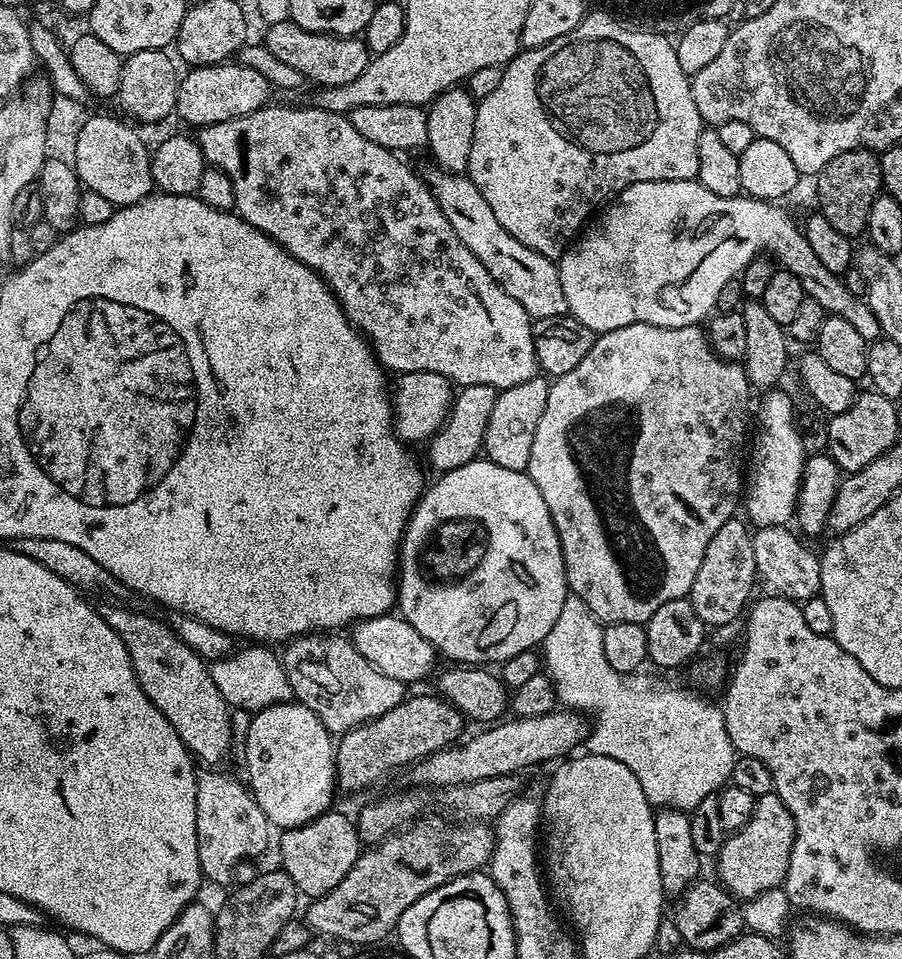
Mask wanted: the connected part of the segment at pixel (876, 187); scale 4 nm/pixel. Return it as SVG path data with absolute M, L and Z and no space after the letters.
M866 148L840 152L838 158L826 162L824 169L816 173L814 183L816 200L820 203L819 215L825 216L841 234L853 238L863 237L870 218L870 206L874 206L874 202L882 194L879 155Z

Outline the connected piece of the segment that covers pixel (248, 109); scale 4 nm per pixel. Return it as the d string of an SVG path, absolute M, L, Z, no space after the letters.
M242 62L223 64L201 64L187 69L189 72L179 77L180 85L176 95L175 115L181 116L188 124L207 126L242 118L269 103L268 95L274 92L268 79L258 70L247 68Z

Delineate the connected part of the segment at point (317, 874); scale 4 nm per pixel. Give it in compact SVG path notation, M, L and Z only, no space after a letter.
M336 811L324 812L310 823L283 829L280 834L282 870L294 882L297 891L310 900L329 893L353 868L362 851L355 821Z

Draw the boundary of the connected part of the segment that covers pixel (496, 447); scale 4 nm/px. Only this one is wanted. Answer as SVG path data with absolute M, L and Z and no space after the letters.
M537 374L526 382L518 382L518 386L510 386L503 389L497 395L494 402L494 410L490 413L490 423L486 426L486 438L484 439L483 455L490 462L503 466L505 470L528 471L530 462L530 450L534 447L534 434L538 430L538 421L542 419L542 410L546 410L546 398L548 397L549 381L543 375Z

